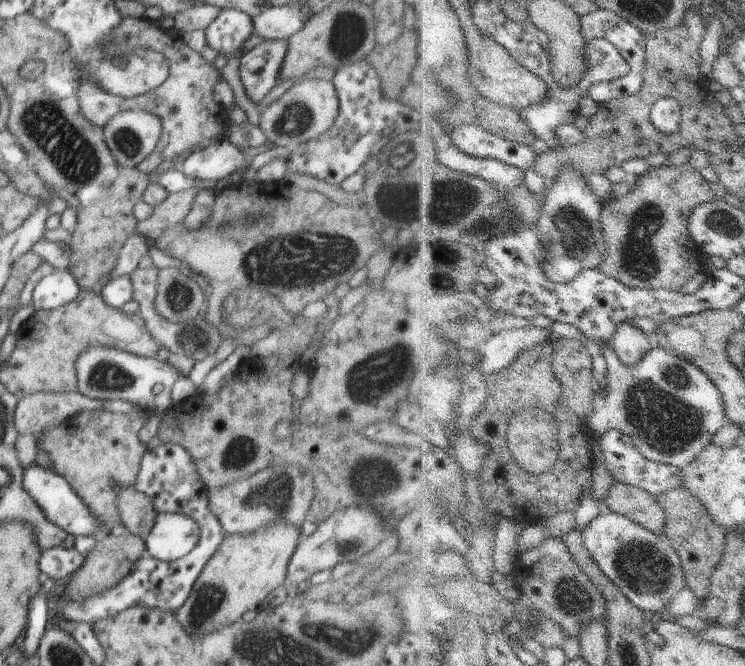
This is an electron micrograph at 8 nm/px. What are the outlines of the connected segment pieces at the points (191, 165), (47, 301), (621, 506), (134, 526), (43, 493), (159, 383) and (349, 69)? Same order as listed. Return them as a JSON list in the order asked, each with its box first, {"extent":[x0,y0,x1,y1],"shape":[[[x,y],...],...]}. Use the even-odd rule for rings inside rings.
[{"extent":[180,138,249,182],"shape":[[[228,138],[192,153],[180,163],[180,169],[186,178],[207,182],[216,182],[230,178],[238,170],[246,170],[249,165],[245,154]]]},{"extent":[33,271,81,310],"shape":[[[53,271],[41,278],[33,290],[35,310],[54,310],[78,298],[81,288],[68,271]]]},{"extent":[605,481,668,535],"shape":[[[616,481],[605,502],[607,510],[628,515],[650,530],[666,535],[666,522],[668,522],[666,509],[648,490]]]},{"extent":[116,486,156,539],"shape":[[[124,486],[116,489],[116,506],[120,512],[123,528],[134,536],[143,539],[150,534],[155,524],[156,514],[152,500],[134,486]]]},{"extent":[22,462,106,539],"shape":[[[34,462],[32,466],[24,467],[23,471],[22,486],[30,494],[30,498],[36,500],[38,506],[44,511],[46,518],[50,519],[50,522],[57,524],[67,533],[74,536],[94,536],[98,539],[99,537],[106,536],[101,534],[102,530],[100,528],[102,526],[98,526],[98,520],[90,514],[90,510],[86,508],[86,504],[74,494],[67,480],[64,480],[54,469],[50,470]]]},{"extent":[76,346,180,414],"shape":[[[90,346],[76,360],[77,390],[82,396],[98,400],[122,399],[139,406],[147,414],[163,414],[172,406],[171,388],[180,370],[155,357],[141,357],[108,346]]]},{"extent":[285,59,386,185],"shape":[[[365,59],[345,60],[344,64],[335,70],[331,81],[340,101],[339,114],[332,128],[320,134],[318,138],[312,138],[304,144],[291,148],[285,161],[288,172],[310,174],[328,184],[340,185],[345,178],[358,172],[368,158],[378,154],[376,132],[378,132],[380,120],[384,118],[386,98],[380,94],[380,90],[384,87],[376,68]],[[354,124],[358,126],[354,128]],[[334,134],[338,134],[336,140],[332,140]],[[354,154],[360,154],[360,156],[354,156]]]}]

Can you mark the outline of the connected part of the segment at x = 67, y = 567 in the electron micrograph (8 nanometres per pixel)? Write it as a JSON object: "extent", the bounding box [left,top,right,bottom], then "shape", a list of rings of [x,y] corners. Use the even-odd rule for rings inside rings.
{"extent":[38,545,85,581],"shape":[[[60,545],[56,548],[43,549],[38,564],[43,578],[50,577],[56,581],[68,578],[84,561],[85,558],[76,549],[68,550]]]}

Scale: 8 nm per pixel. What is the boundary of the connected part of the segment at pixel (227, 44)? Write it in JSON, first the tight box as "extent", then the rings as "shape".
{"extent":[204,8,253,61],"shape":[[[235,8],[222,9],[218,18],[204,30],[206,44],[227,61],[240,58],[244,54],[245,41],[253,30],[252,20],[246,12]]]}

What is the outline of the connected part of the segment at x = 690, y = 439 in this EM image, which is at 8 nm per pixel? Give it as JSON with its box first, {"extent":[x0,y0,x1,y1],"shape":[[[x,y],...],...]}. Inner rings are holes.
{"extent":[591,343,727,469],"shape":[[[659,343],[636,366],[624,364],[611,347],[598,346],[595,351],[608,360],[608,396],[591,416],[591,430],[598,436],[603,437],[610,429],[624,430],[649,459],[685,469],[702,456],[727,425],[722,389],[705,369],[688,358],[676,356]]]}

